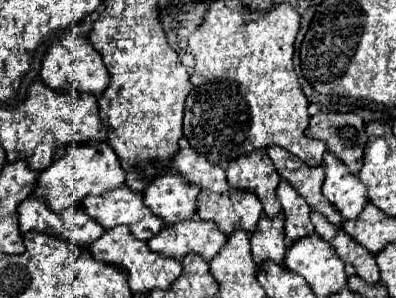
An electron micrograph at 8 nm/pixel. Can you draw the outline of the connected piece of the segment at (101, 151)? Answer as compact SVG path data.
M90 141L86 145L64 147L60 157L46 171L40 173L34 195L46 199L50 209L60 213L72 205L82 203L82 199L90 193L100 195L104 191L124 185L124 177L126 177L126 173L118 165L118 157L116 157L114 149L110 149L108 141Z

